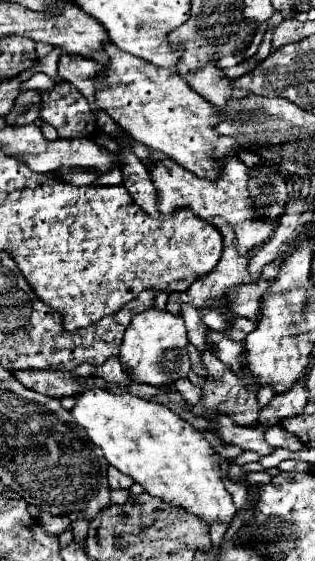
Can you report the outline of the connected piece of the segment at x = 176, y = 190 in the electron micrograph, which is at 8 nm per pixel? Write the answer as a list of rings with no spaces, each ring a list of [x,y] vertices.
[[[150,149],[150,159],[152,159],[152,167],[150,167],[150,175],[152,181],[158,189],[158,209],[164,215],[172,215],[178,209],[192,209],[196,217],[210,221],[212,217],[224,217],[230,225],[238,225],[238,227],[246,227],[248,233],[236,233],[238,235],[238,253],[240,255],[250,255],[250,251],[262,243],[266,243],[274,229],[278,227],[278,221],[264,221],[264,217],[260,213],[256,213],[250,195],[248,195],[248,167],[238,159],[238,157],[226,157],[224,165],[222,165],[222,173],[218,181],[210,181],[210,179],[202,179],[196,177],[194,173],[186,171],[184,167],[180,167],[178,163],[174,163],[172,159],[168,159],[166,155],[152,151]]]

